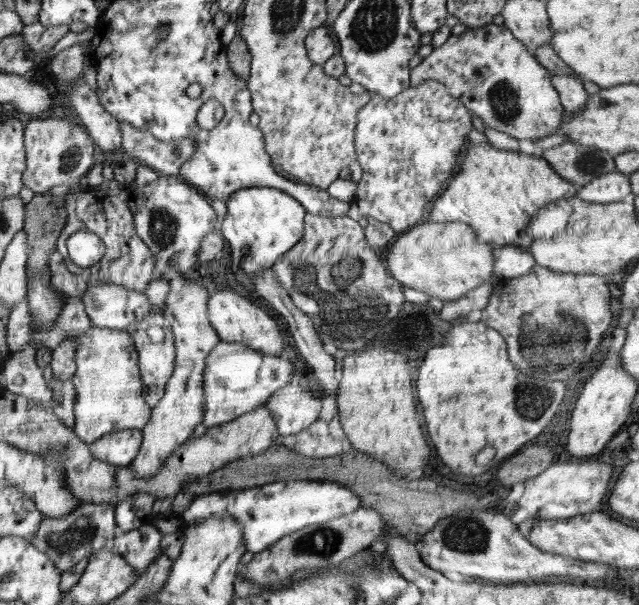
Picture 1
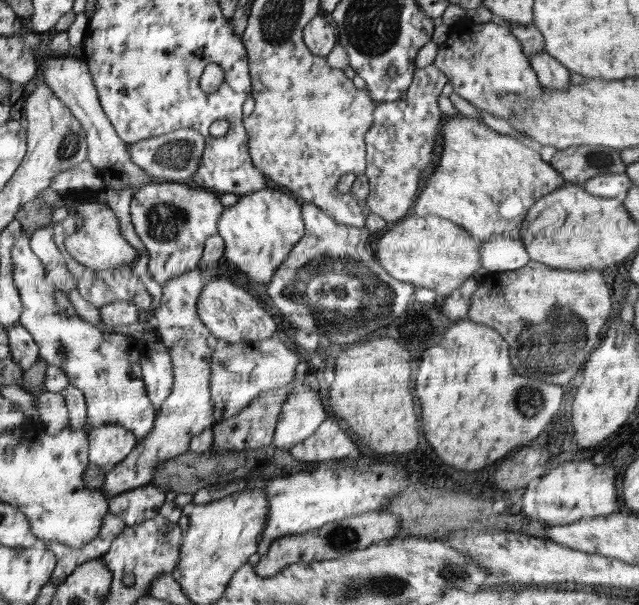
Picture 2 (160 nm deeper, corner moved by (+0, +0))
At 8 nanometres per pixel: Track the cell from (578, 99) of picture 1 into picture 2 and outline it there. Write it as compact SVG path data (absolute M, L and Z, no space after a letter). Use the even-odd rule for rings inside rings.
M546 51L531 56L529 61L543 87L558 90L569 87L570 71Z

